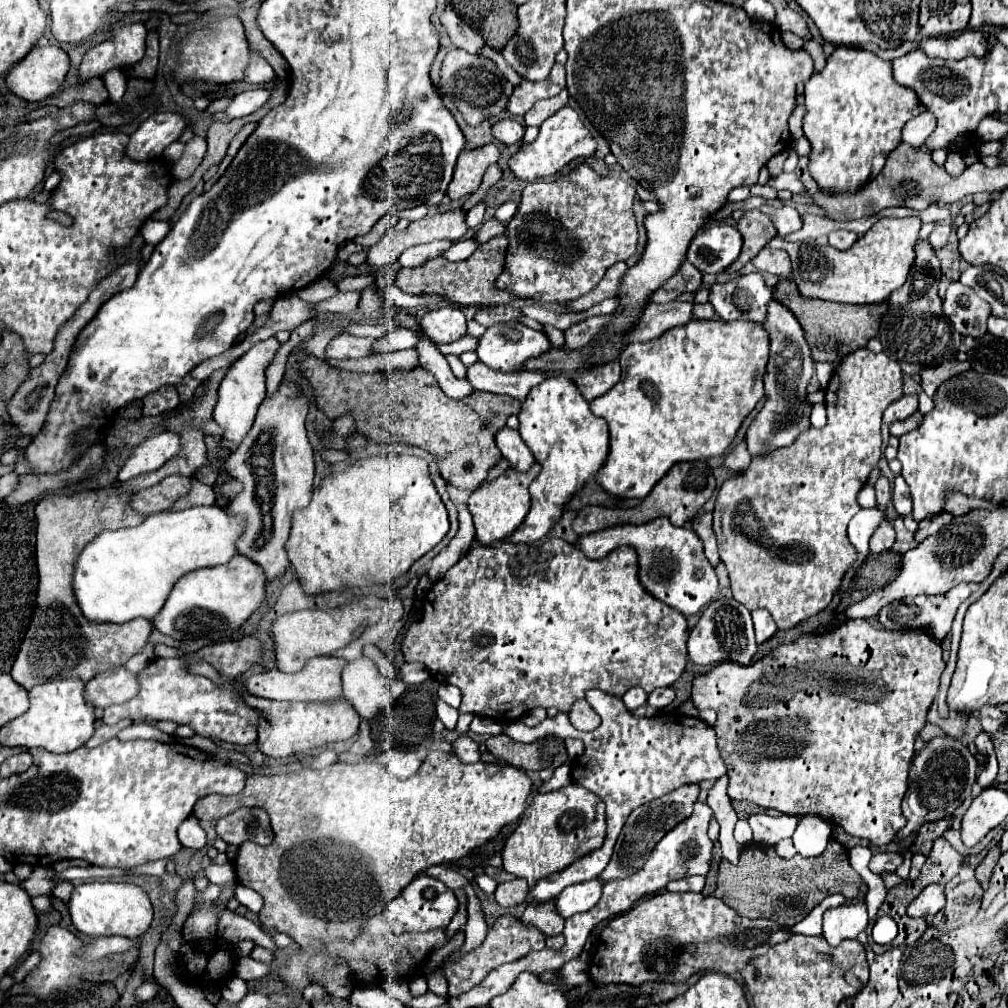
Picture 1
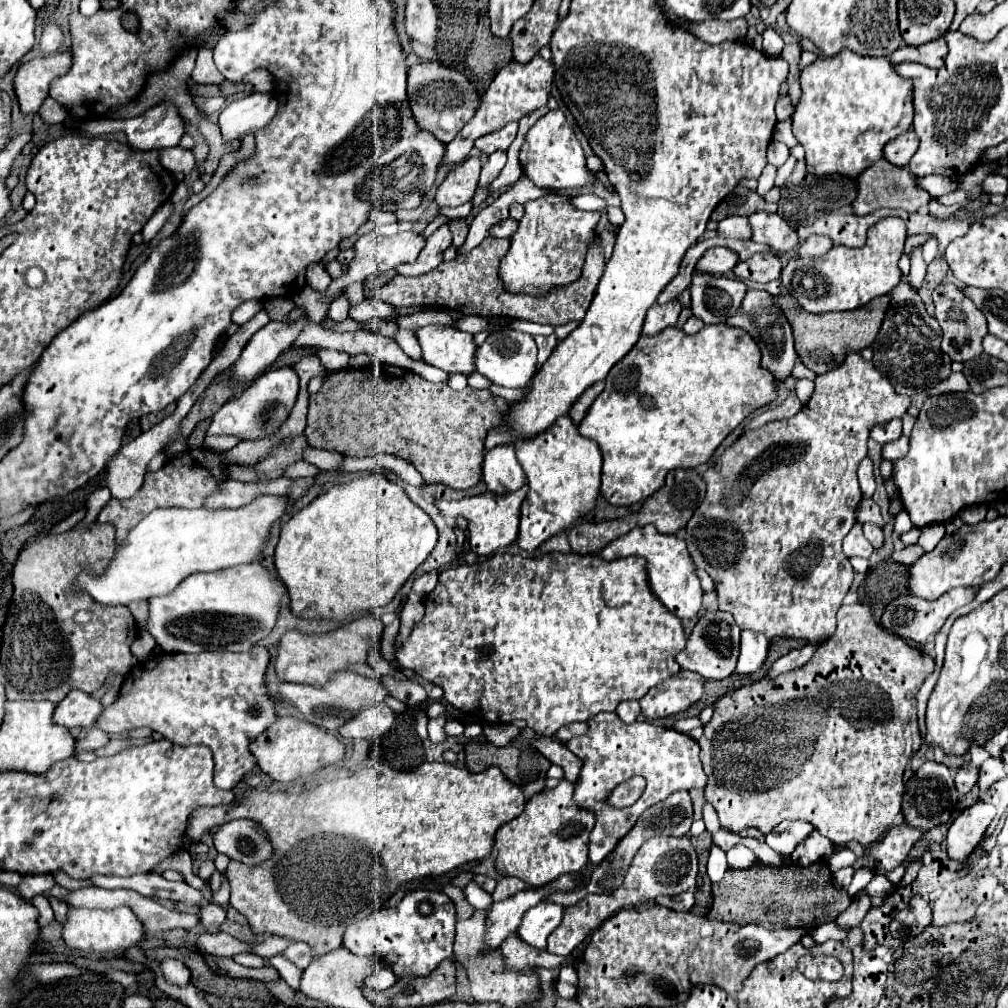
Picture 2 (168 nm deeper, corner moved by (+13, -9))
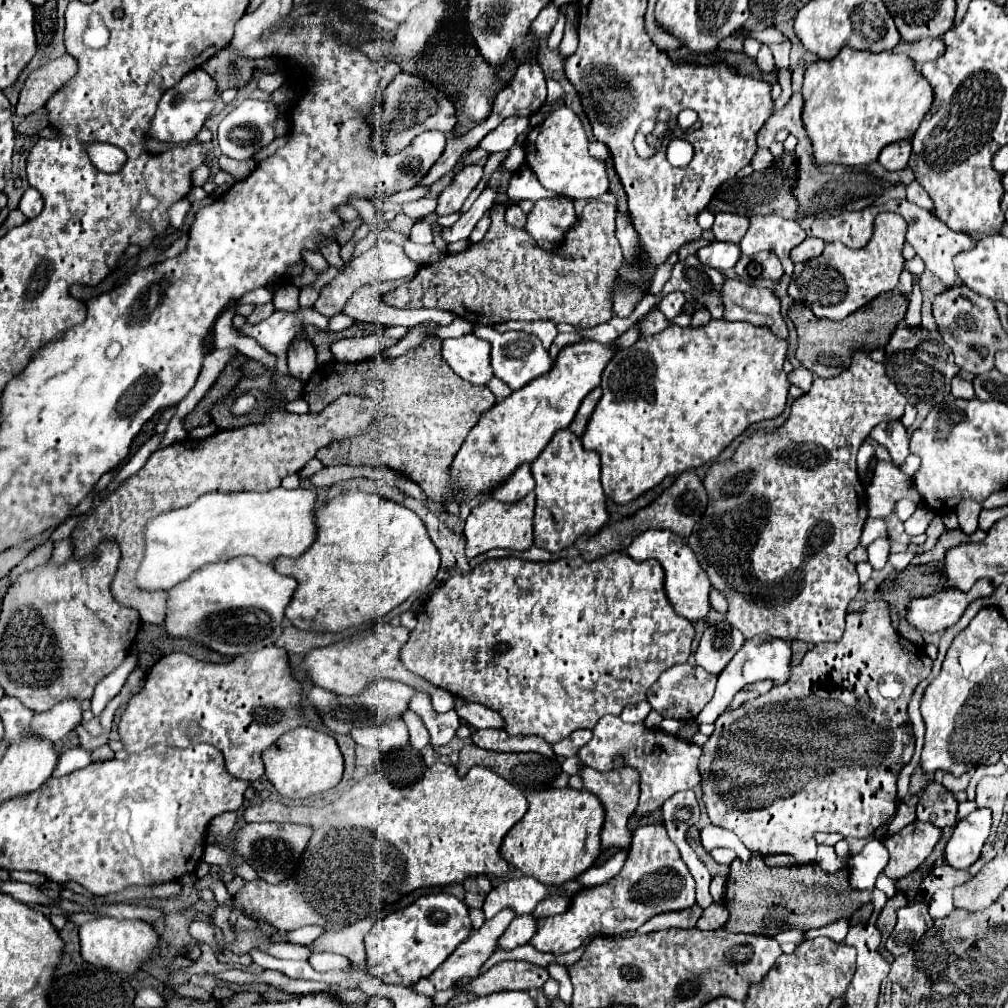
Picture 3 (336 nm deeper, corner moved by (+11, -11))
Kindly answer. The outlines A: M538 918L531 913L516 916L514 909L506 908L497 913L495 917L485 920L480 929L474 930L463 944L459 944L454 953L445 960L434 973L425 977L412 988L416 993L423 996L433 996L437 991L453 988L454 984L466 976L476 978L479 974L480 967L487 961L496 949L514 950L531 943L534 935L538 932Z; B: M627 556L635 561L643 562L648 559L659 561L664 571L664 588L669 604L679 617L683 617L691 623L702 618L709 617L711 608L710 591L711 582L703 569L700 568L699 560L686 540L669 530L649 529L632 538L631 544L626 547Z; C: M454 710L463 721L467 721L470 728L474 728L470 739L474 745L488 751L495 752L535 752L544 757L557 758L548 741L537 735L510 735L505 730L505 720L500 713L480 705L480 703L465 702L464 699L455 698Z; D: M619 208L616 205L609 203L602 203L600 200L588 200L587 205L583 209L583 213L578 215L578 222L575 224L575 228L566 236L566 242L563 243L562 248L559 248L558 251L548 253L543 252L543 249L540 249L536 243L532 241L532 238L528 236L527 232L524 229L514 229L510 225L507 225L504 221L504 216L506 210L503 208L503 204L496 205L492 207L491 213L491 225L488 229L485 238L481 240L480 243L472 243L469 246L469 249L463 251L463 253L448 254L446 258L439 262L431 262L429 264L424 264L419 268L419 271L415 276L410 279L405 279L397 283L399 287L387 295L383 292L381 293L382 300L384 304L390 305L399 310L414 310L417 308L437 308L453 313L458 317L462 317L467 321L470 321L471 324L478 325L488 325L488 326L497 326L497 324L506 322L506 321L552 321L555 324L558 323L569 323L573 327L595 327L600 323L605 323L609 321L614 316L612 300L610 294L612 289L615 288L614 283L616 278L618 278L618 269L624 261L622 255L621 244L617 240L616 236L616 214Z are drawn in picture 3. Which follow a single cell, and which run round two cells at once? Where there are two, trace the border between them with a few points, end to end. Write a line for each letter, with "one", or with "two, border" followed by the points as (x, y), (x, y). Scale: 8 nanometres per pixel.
A: two, border (515, 915), (506, 930), (498, 938), (498, 947)
B: one
C: two, border (474, 730), (476, 728), (489, 727), (501, 728), (503, 730)
D: one

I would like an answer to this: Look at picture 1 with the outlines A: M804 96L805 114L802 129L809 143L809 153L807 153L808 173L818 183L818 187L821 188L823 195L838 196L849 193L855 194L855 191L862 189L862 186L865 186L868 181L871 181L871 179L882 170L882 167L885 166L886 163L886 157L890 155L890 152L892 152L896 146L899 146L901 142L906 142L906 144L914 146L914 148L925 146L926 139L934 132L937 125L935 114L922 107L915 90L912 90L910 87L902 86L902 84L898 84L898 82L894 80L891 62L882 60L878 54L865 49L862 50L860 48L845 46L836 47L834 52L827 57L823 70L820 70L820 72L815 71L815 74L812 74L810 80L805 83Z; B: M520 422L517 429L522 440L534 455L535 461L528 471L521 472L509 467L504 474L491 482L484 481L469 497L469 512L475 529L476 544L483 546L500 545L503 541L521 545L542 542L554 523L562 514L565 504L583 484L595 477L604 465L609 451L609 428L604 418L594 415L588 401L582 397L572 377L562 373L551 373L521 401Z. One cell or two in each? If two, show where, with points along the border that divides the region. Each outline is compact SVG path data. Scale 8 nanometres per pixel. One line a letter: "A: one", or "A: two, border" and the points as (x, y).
A: two, border (925, 109), (914, 116), (903, 127), (901, 130), (901, 139), (903, 141)
B: two, border (535, 460), (540, 468), (528, 487), (530, 495), (529, 509), (521, 523), (507, 539)

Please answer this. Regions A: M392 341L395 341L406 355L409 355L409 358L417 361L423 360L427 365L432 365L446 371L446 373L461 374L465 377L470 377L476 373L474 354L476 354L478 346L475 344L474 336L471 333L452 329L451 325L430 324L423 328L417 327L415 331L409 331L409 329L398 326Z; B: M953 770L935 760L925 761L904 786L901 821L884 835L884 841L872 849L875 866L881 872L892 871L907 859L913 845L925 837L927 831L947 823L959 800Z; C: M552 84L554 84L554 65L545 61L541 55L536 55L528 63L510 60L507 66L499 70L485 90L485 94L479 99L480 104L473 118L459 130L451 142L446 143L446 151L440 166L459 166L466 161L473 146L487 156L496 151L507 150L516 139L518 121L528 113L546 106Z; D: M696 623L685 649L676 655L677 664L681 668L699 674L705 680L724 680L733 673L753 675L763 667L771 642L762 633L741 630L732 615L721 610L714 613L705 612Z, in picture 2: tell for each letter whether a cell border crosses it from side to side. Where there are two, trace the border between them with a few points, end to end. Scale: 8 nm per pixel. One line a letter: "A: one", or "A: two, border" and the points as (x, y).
A: two, border (415, 331), (419, 345), (422, 359)
B: two, border (902, 820), (913, 826), (919, 826), (926, 831)
C: two, border (517, 122), (509, 121), (497, 130), (479, 136), (474, 141), (474, 145)
D: two, border (742, 630), (739, 633), (739, 652), (734, 672)

